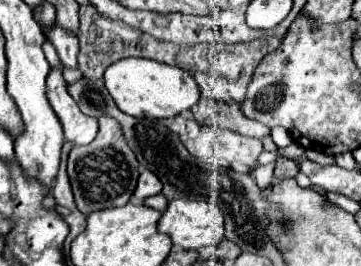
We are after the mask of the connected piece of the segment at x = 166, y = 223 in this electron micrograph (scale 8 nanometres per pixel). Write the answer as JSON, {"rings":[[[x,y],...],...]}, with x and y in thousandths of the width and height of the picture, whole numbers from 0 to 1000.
{"rings":[[[493,744],[476,752],[438,827],[438,865],[465,880],[482,925],[496,925],[510,940],[548,940],[576,917],[604,917],[620,895],[620,812],[615,789],[598,767],[565,759],[565,752],[521,752],[521,744]]]}

